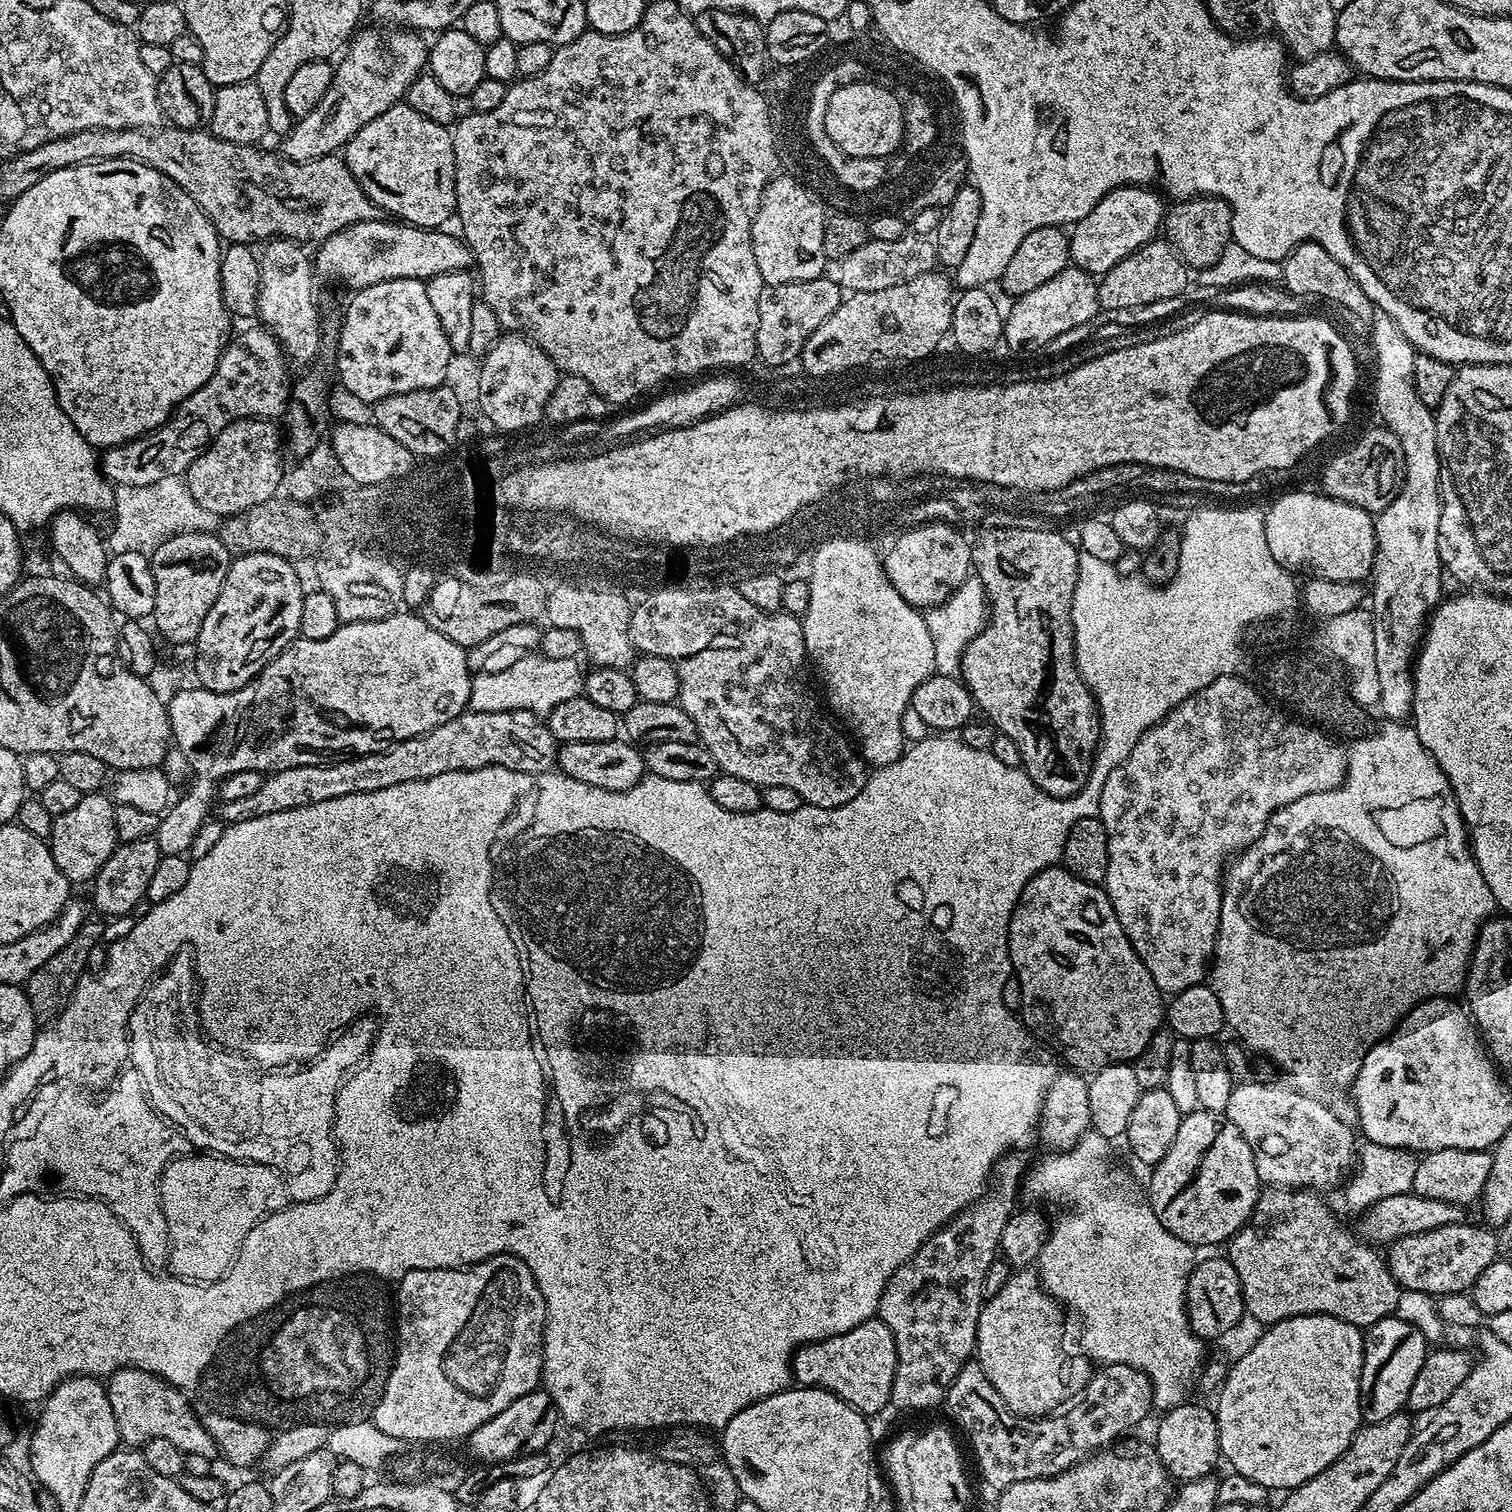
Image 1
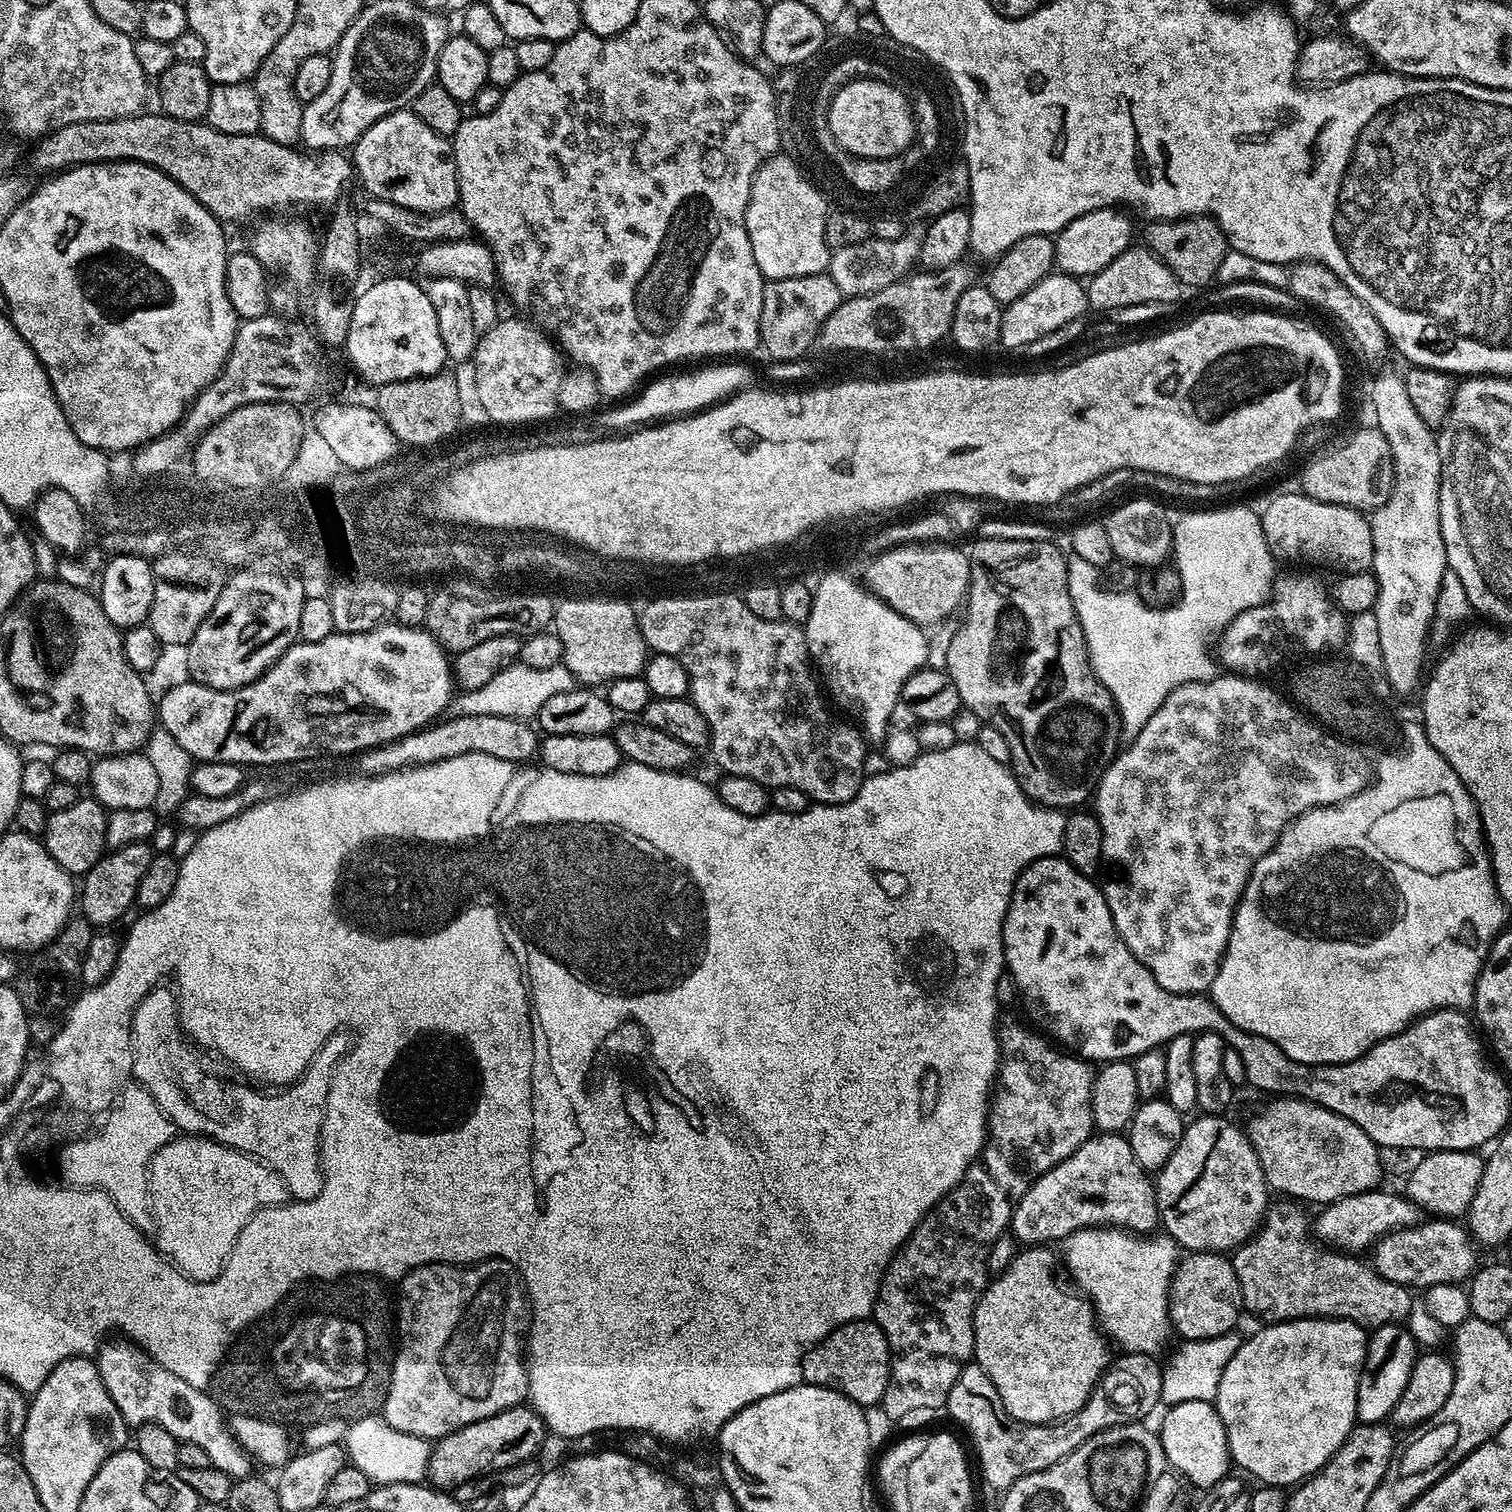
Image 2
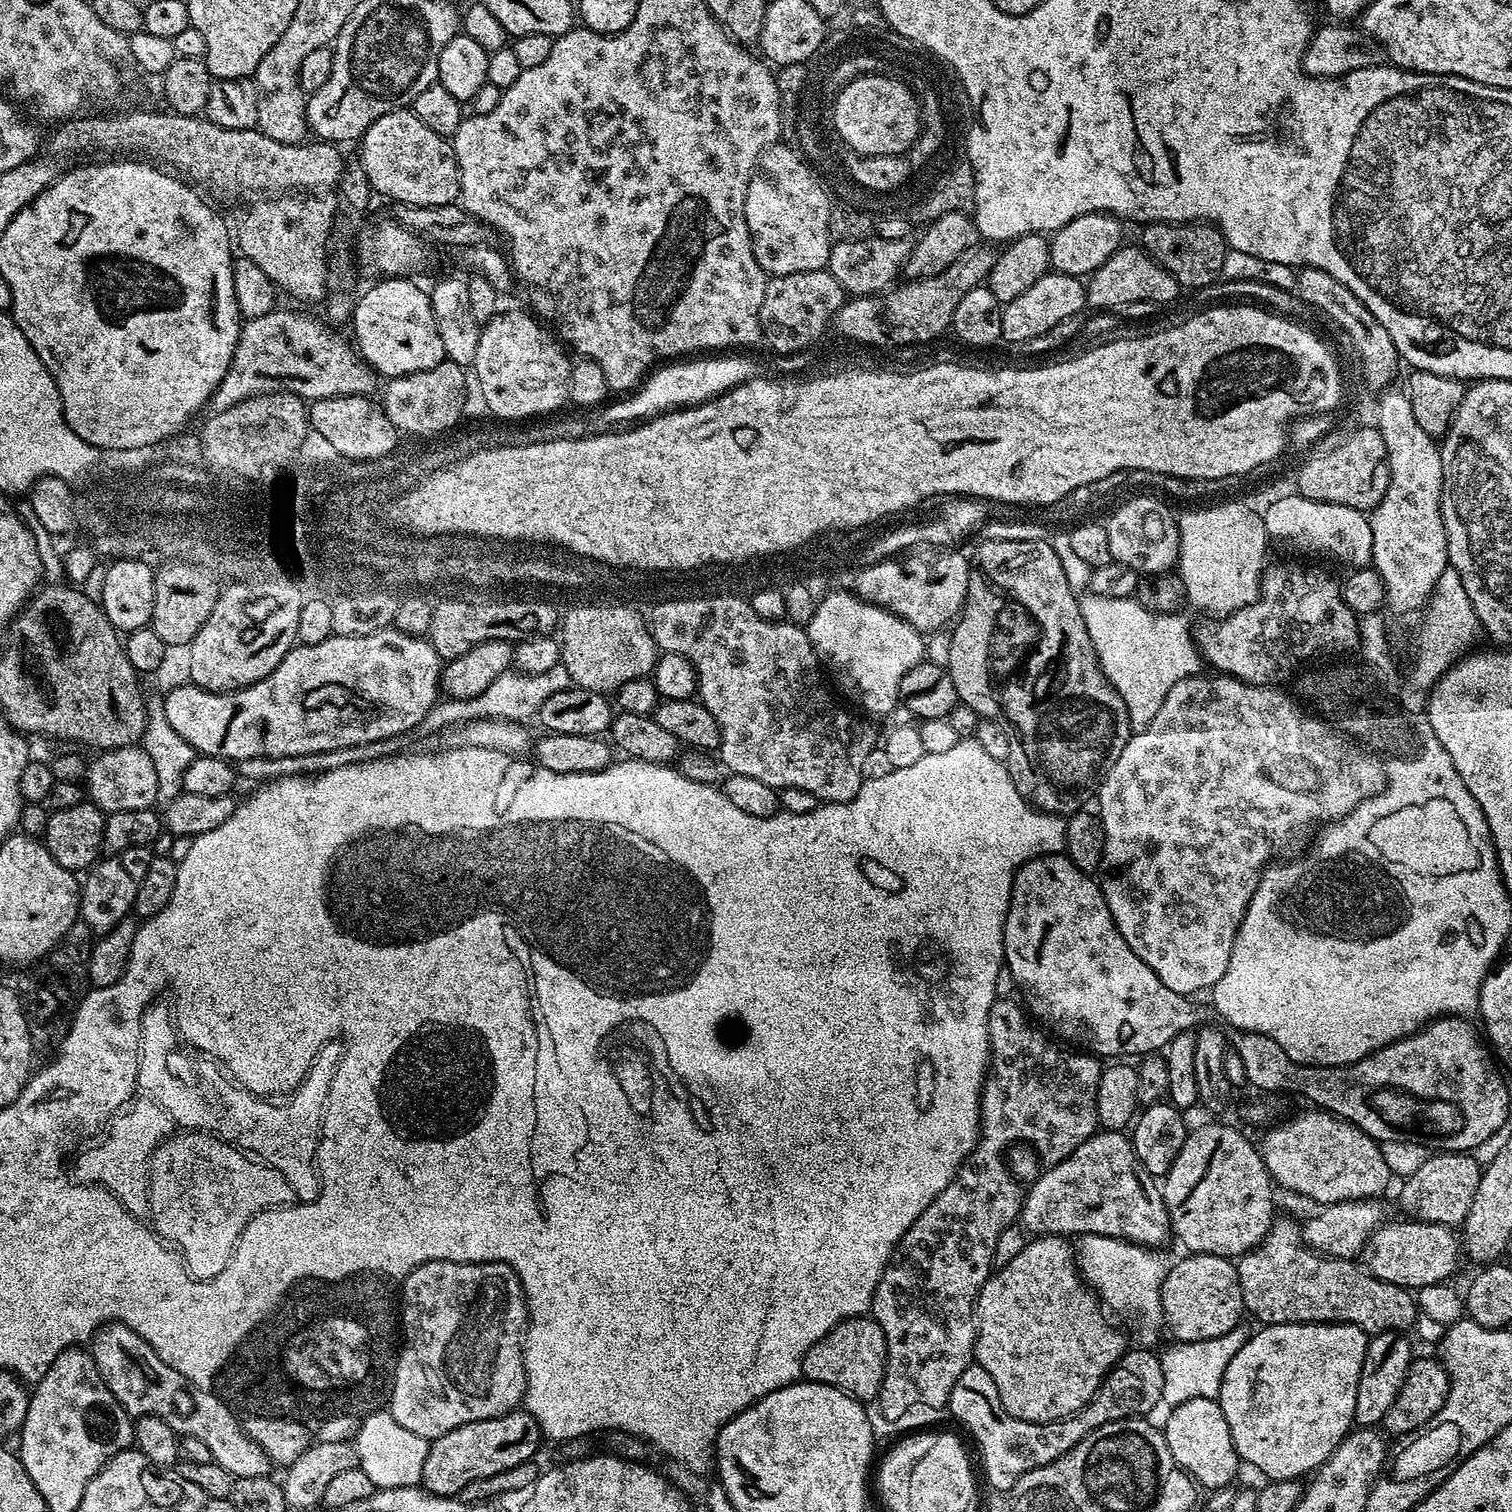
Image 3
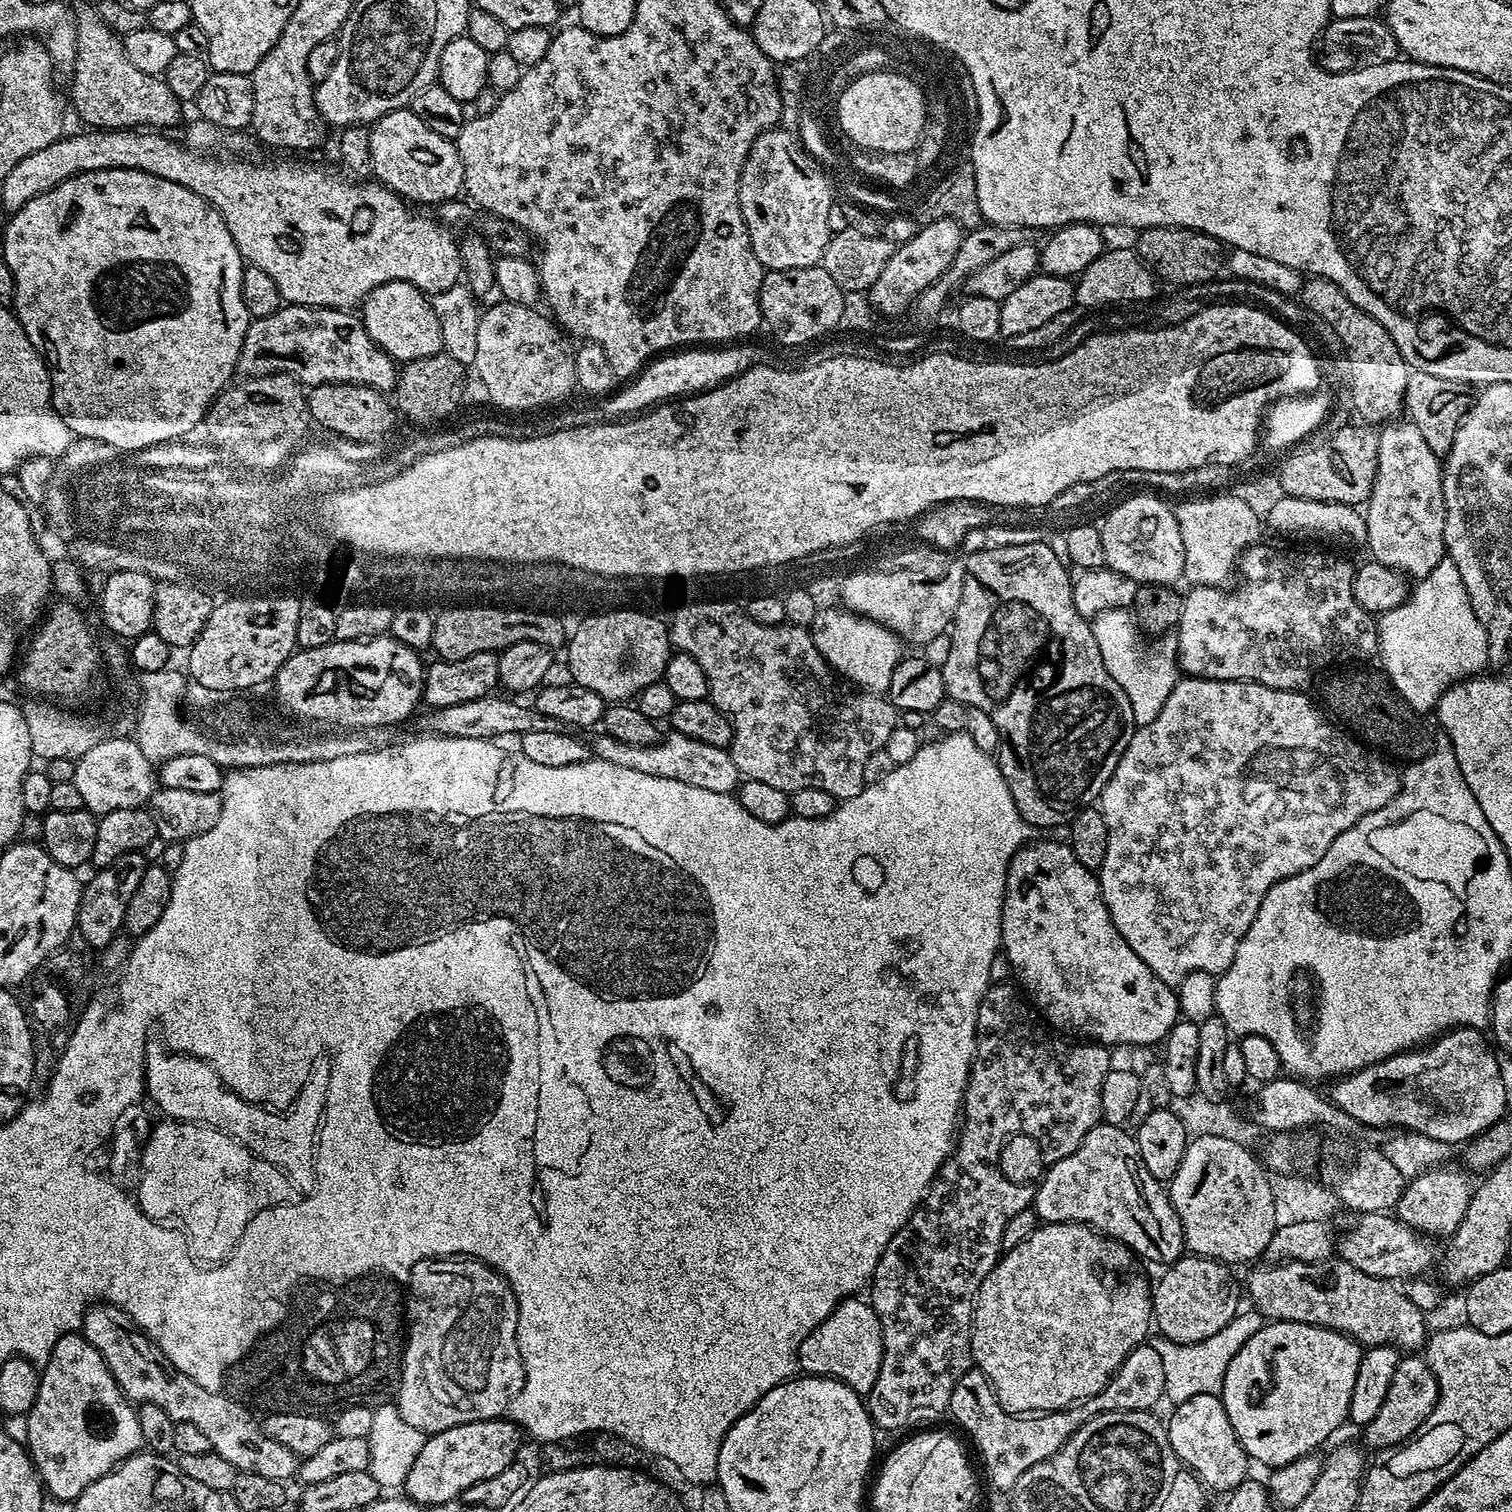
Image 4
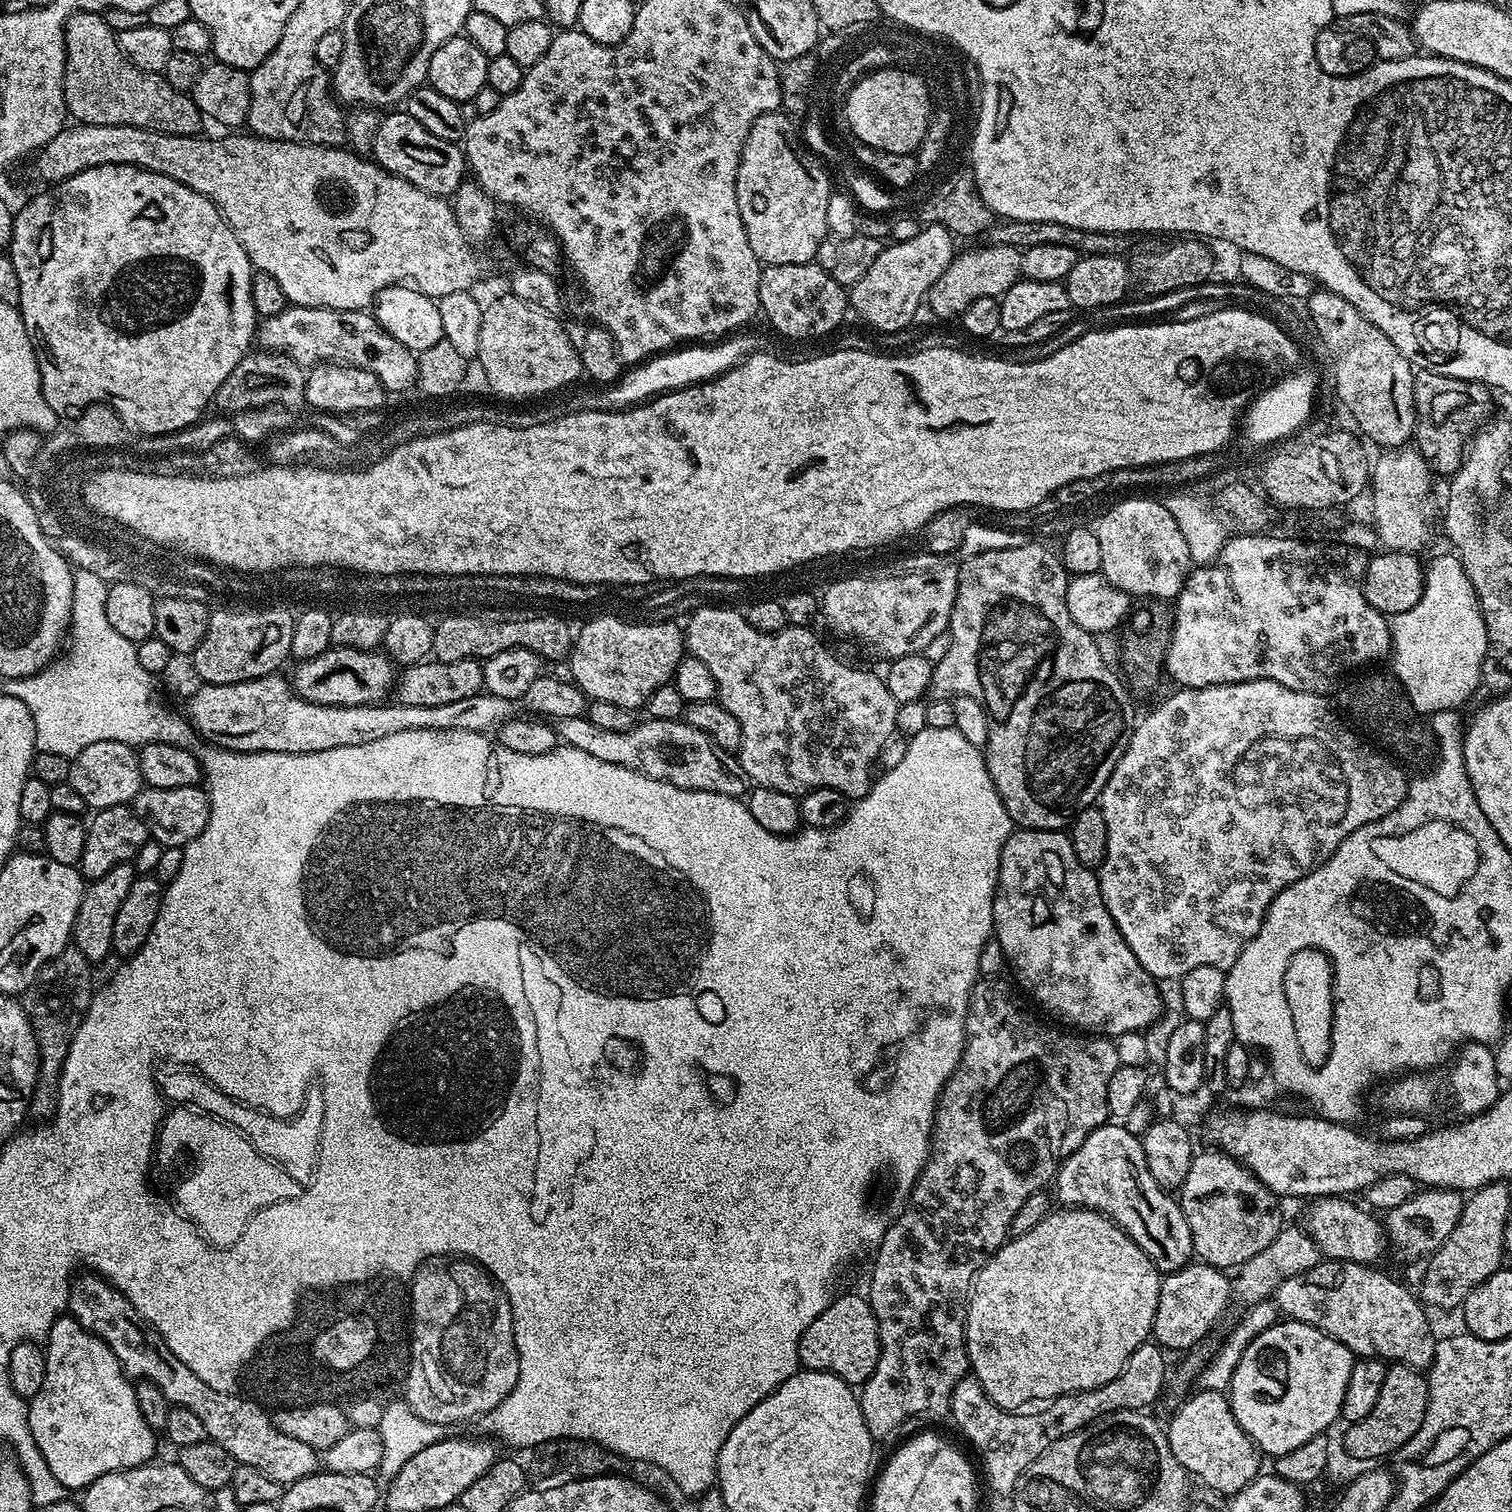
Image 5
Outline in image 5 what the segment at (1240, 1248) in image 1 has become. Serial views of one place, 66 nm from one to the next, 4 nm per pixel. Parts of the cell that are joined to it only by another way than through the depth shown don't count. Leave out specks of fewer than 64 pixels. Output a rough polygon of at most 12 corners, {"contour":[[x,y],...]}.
{"contour":[[1324,1258],[1277,1286],[1353,1357],[1431,1368],[1438,1336],[1394,1277]]}

